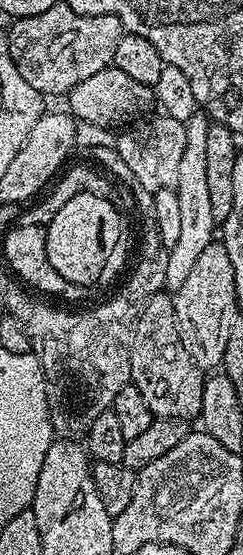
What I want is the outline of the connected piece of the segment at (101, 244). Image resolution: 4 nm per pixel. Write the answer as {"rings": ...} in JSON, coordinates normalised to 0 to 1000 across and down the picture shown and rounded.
{"rings":[[[329,350],[276,360],[276,368],[259,368],[259,375],[243,375],[243,382],[226,382],[226,396],[202,400],[185,416],[193,468],[210,468],[210,483],[226,483],[226,490],[243,490],[243,497],[259,497],[259,505],[317,514],[321,508],[387,508],[399,501],[420,499],[449,463],[461,458],[477,459],[490,450],[481,445],[481,393],[461,391],[481,380],[490,380],[486,373],[453,359],[412,357],[387,350]]]}

